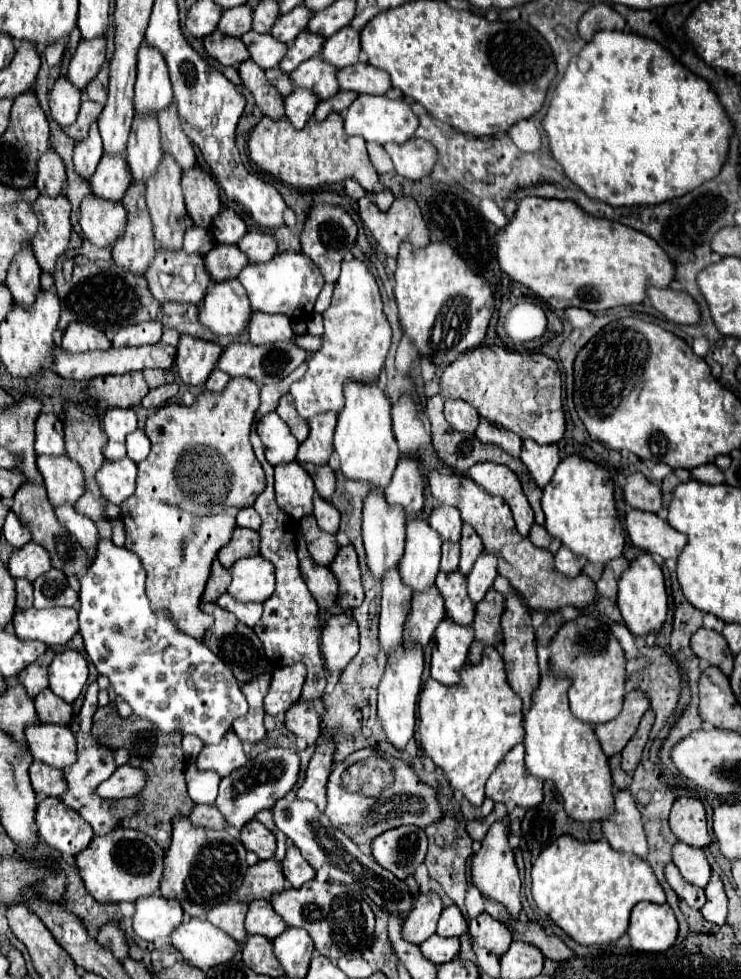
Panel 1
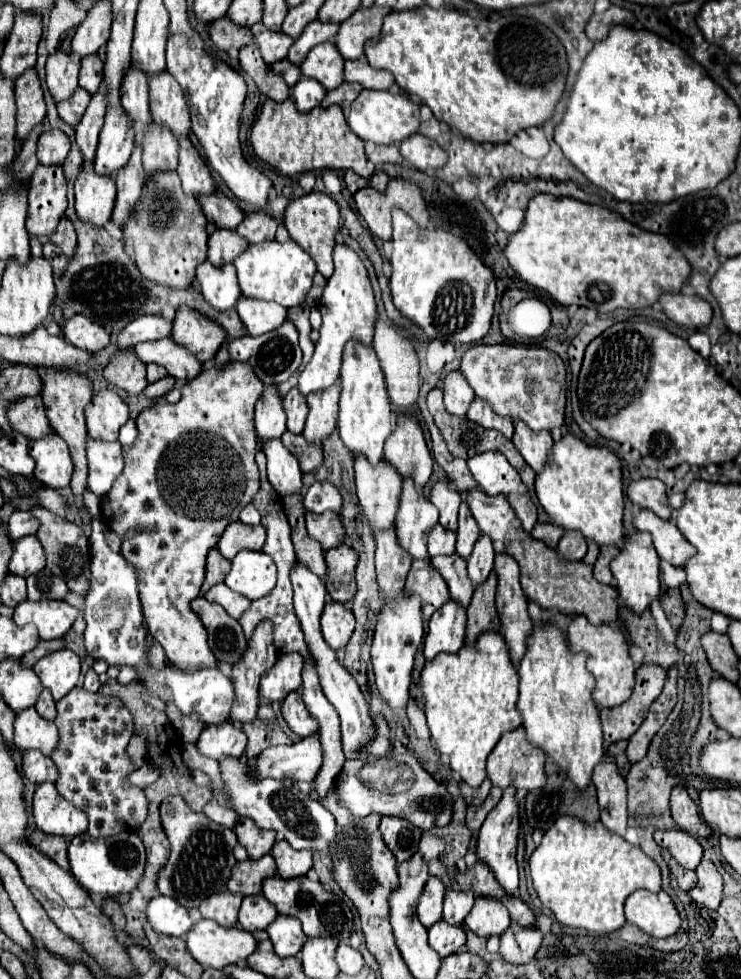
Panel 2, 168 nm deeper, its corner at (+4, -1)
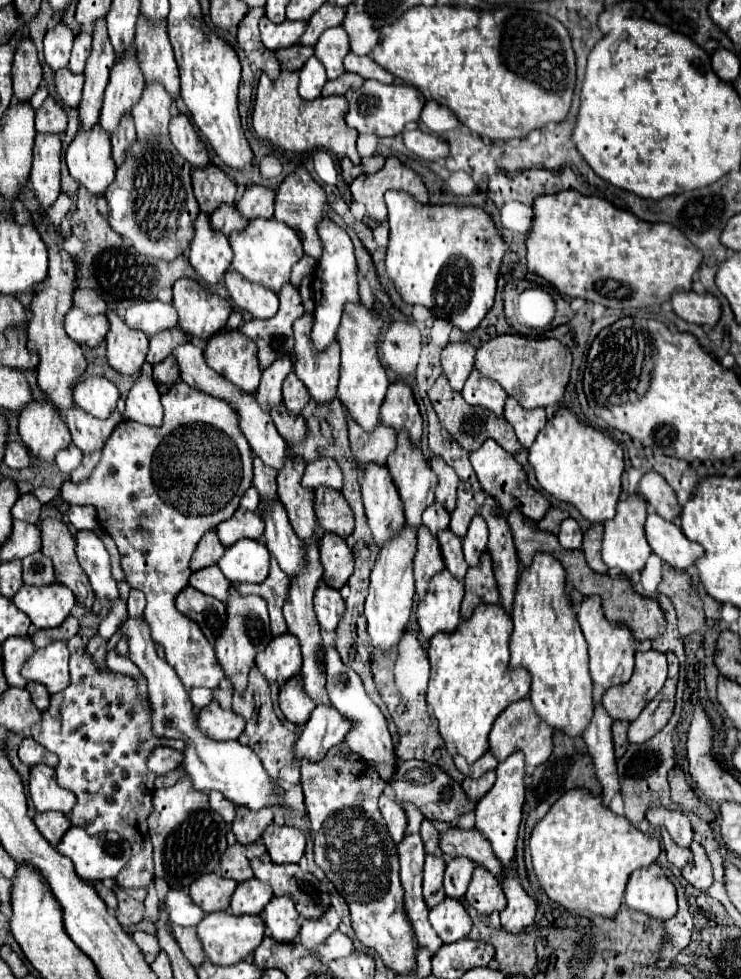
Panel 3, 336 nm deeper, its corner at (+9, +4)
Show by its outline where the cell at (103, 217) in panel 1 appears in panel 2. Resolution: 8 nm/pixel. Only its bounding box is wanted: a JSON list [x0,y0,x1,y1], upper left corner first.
[75,164,115,228]

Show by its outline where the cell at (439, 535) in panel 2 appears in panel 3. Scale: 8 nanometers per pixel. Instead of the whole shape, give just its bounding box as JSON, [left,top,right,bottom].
[422,503,450,533]

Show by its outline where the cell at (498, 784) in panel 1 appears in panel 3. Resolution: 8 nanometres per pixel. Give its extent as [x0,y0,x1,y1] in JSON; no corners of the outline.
[490,695,552,773]

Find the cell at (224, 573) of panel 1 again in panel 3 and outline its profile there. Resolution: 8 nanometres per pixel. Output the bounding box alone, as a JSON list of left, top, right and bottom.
[190,531,224,571]

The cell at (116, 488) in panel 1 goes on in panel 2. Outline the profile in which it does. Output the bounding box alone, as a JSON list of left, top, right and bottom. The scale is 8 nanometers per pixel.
[87,440,123,496]

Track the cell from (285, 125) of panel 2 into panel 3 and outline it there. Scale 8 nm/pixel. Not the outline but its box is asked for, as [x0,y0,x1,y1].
[252,71,360,165]

